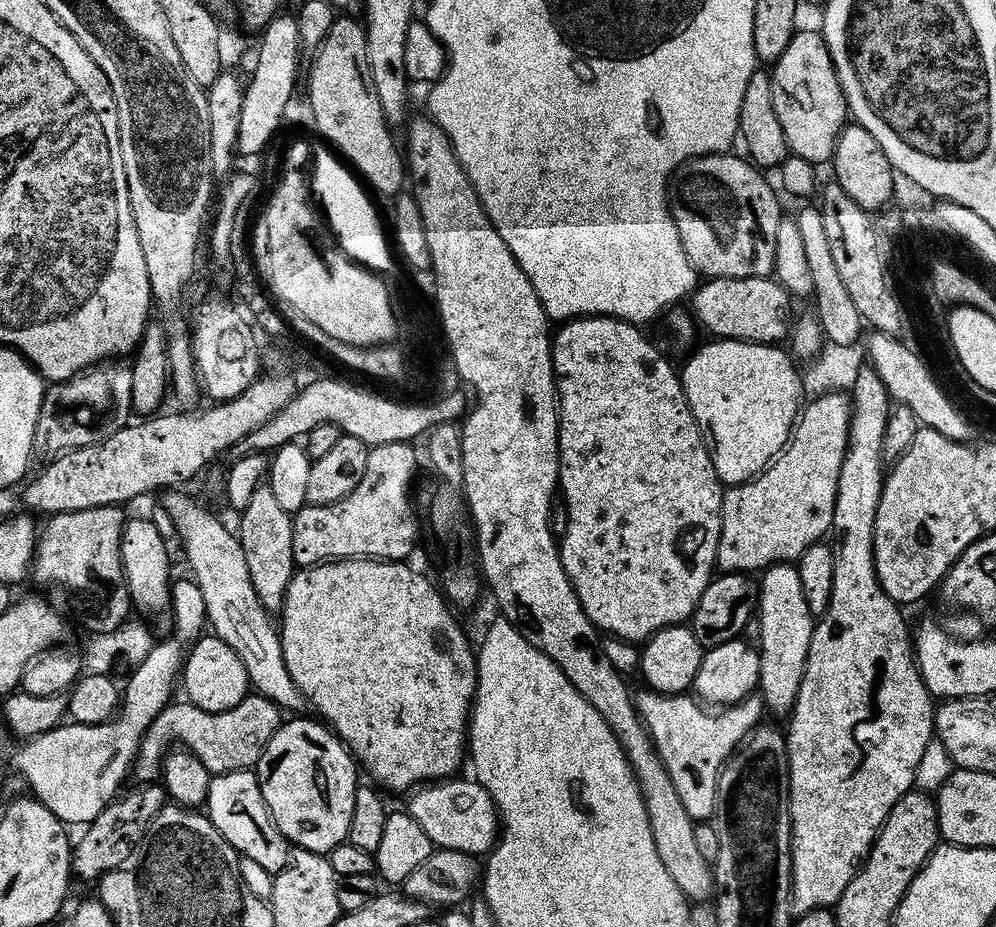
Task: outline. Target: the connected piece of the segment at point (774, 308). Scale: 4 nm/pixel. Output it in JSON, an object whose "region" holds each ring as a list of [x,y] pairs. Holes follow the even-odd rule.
{"region":[[[718,276],[703,281],[691,293],[691,315],[695,323],[713,337],[726,340],[748,340],[752,344],[776,344],[787,337],[792,320],[792,300],[779,280],[767,276],[730,278]],[[792,320],[792,321],[791,321]],[[789,323],[789,324],[788,324]]]}

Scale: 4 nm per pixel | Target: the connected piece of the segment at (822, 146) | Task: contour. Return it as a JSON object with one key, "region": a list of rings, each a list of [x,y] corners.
{"region":[[[796,31],[790,38],[790,46],[782,50],[782,58],[771,65],[770,75],[774,114],[778,114],[778,122],[782,122],[789,153],[801,156],[813,166],[819,166],[823,160],[824,163],[831,161],[836,139],[850,113],[823,35],[819,31]]]}

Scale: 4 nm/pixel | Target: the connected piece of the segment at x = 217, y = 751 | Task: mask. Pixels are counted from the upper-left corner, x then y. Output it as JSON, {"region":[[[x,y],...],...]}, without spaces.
{"region":[[[249,694],[242,702],[238,702],[238,706],[221,712],[207,712],[190,702],[176,703],[168,703],[140,739],[134,759],[134,776],[136,772],[137,781],[155,781],[161,775],[166,753],[175,744],[192,752],[210,774],[255,769],[262,758],[262,750],[266,750],[270,738],[282,723],[281,708],[259,694]]]}

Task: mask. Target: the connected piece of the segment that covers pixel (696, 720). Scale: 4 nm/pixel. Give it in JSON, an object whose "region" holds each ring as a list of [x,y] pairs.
{"region":[[[644,690],[641,696],[639,693],[635,701],[666,766],[666,774],[670,774],[670,782],[674,782],[682,806],[686,806],[686,814],[690,814],[694,822],[711,821],[716,814],[720,769],[749,732],[765,719],[763,696],[753,694],[719,710],[709,710],[699,699],[688,694],[665,696],[651,690]]]}

